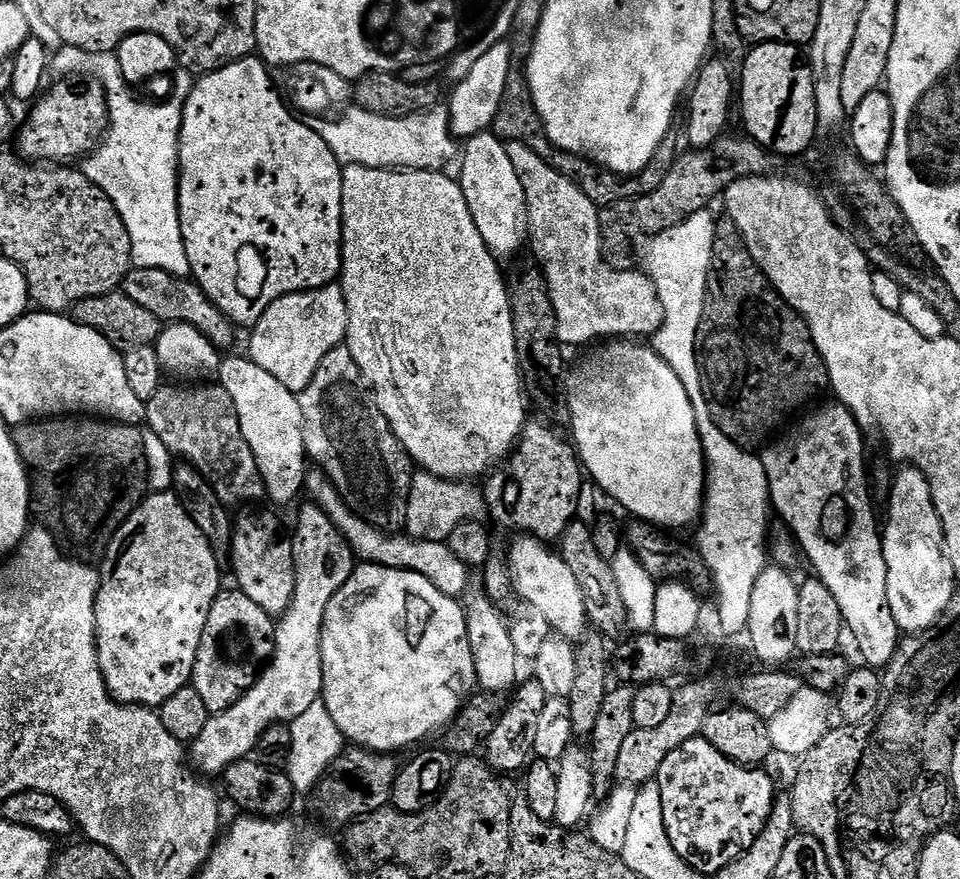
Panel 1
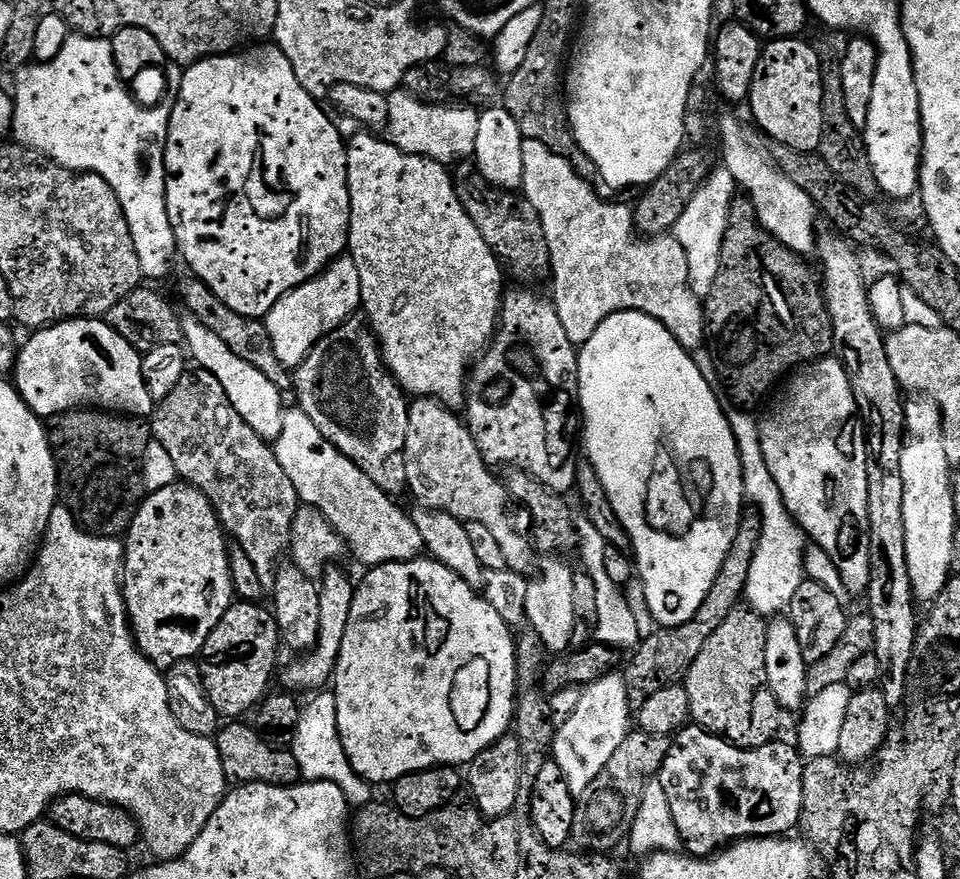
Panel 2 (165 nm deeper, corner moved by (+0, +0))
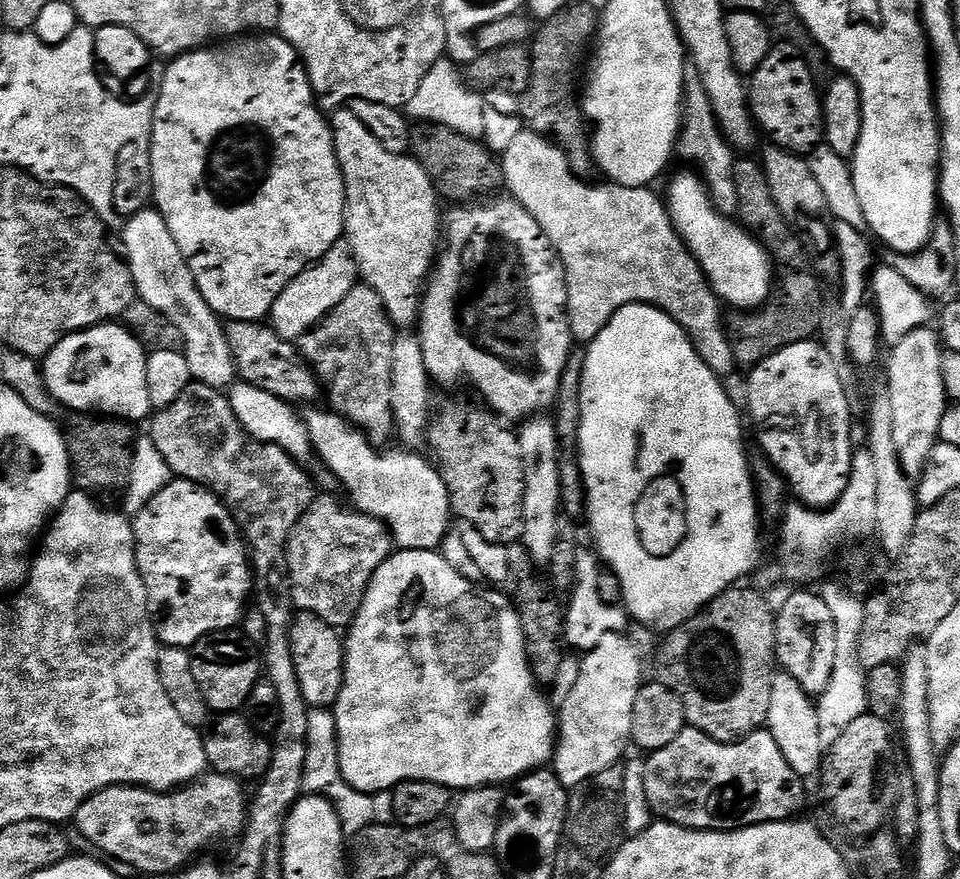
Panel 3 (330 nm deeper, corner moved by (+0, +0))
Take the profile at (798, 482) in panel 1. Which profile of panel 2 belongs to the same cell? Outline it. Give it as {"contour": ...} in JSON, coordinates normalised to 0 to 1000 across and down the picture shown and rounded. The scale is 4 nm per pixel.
{"contour":[[[859,407],[836,415],[817,439],[813,452],[801,462],[800,470],[796,474],[793,472],[790,478],[799,537],[806,539],[806,548],[815,562],[821,584],[829,590],[839,611],[865,633],[884,676],[899,675],[906,662],[902,507],[900,485],[896,481],[890,448],[885,444],[885,430],[881,430],[881,421],[874,410]]]}

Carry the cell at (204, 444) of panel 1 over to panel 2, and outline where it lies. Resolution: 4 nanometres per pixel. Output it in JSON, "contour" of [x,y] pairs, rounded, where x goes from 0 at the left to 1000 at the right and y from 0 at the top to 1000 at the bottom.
{"contour":[[[205,416],[194,421],[190,430],[185,430],[185,439],[181,439],[181,444],[177,444],[177,448],[173,448],[173,453],[161,461],[156,474],[156,491],[160,501],[172,510],[173,516],[177,516],[184,543],[206,556],[221,572],[221,579],[234,606],[256,628],[269,658],[273,658],[276,671],[282,670],[288,663],[288,652],[301,627],[304,590],[314,576],[306,548],[296,546],[288,551],[290,532],[284,506],[257,484],[252,472],[241,461],[227,430]]]}

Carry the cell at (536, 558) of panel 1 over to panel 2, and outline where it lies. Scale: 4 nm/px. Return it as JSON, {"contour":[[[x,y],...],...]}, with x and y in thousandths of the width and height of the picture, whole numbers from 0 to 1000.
{"contour":[[[433,453],[426,458],[421,509],[424,559],[429,560],[439,579],[467,582],[484,594],[502,594],[519,615],[529,641],[528,647],[553,652],[560,637],[555,615],[533,597],[529,588],[531,563],[528,554],[517,547],[513,538],[516,536],[502,521],[486,481],[475,473],[478,472],[472,465],[464,464],[453,453]]]}

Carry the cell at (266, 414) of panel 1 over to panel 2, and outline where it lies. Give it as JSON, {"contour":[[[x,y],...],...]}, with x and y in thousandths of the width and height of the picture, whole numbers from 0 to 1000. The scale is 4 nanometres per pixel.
{"contour":[[[191,358],[189,369],[193,392],[199,408],[201,405],[204,410],[202,411],[203,415],[215,420],[217,424],[221,424],[227,430],[231,441],[235,444],[236,452],[240,453],[241,461],[244,462],[248,471],[252,472],[253,478],[267,494],[274,501],[285,503],[294,491],[294,476],[298,468],[298,458],[296,460],[294,455],[296,453],[295,445],[292,445],[282,432],[279,432],[269,419],[253,411],[248,403],[244,403],[231,389],[227,380],[223,380],[221,375],[216,374],[200,358]]]}

